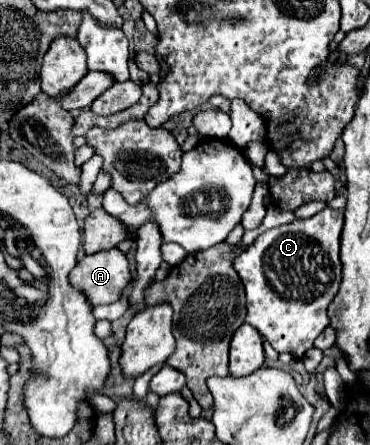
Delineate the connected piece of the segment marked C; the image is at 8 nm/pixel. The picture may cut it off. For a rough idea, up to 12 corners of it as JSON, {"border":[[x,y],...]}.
{"border":[[343,211],[233,259],[245,321],[301,359],[341,283]]}

